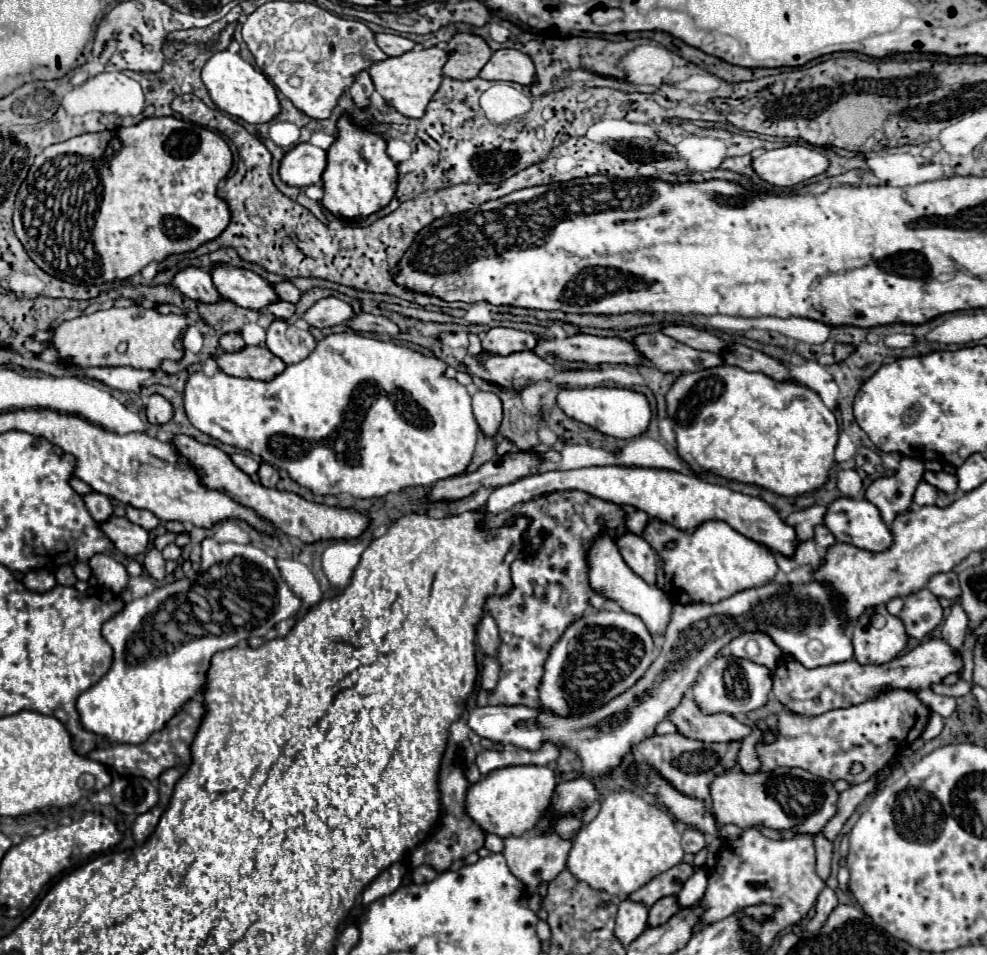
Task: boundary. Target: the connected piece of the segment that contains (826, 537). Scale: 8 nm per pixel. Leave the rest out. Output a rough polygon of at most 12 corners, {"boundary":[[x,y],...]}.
{"boundary":[[824,525],[816,527],[814,541],[820,547],[832,547],[836,537]]}

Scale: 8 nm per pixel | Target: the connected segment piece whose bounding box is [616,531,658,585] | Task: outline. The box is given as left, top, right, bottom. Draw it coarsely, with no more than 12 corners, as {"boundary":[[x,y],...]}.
{"boundary":[[630,531],[616,539],[626,565],[654,585],[654,549]]}

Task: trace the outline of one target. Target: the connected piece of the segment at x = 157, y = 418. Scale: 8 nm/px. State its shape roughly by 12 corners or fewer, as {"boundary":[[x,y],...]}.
{"boundary":[[152,395],[146,407],[150,423],[172,419],[172,405],[162,395]]}

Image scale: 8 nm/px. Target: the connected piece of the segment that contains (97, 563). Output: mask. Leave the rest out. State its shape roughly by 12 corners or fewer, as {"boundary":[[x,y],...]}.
{"boundary":[[98,553],[90,569],[98,583],[122,593],[128,571],[110,555]]}

